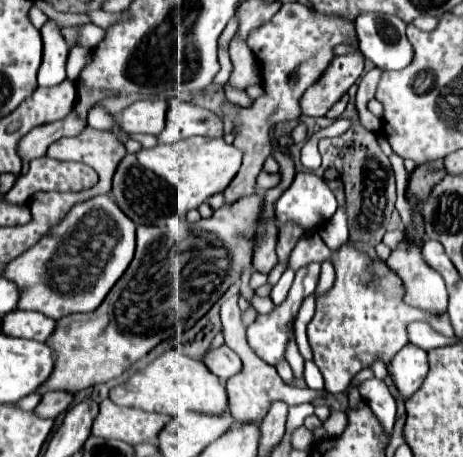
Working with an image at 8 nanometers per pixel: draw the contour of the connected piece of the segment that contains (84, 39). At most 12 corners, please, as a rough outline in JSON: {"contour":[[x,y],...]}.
{"contour":[[92,23],[77,27],[77,43],[93,49],[105,30]]}

